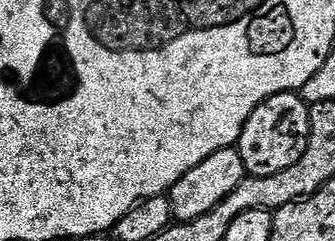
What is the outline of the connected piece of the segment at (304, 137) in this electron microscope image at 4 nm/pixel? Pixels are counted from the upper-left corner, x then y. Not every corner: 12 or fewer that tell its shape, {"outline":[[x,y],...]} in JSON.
{"outline":[[286,90],[257,104],[237,143],[252,178],[305,156],[311,106]]}

